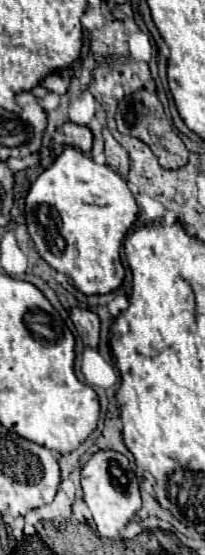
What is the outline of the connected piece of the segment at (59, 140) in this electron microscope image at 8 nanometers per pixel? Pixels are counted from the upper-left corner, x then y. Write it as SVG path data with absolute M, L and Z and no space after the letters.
M63 123L61 127L57 127L54 143L57 145L65 145L65 147L77 147L81 151L91 151L93 147L93 135L87 127L83 125L75 125L75 123Z

